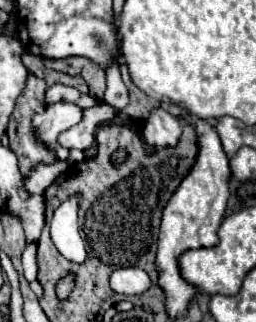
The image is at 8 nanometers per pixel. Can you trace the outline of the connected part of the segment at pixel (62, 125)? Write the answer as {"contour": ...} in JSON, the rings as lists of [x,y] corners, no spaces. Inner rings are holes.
{"contour":[[[59,101],[59,103],[47,105],[43,113],[35,115],[35,133],[45,145],[53,147],[59,160],[66,160],[69,150],[58,145],[57,137],[61,131],[77,125],[81,119],[83,119],[83,109],[79,105]]]}

